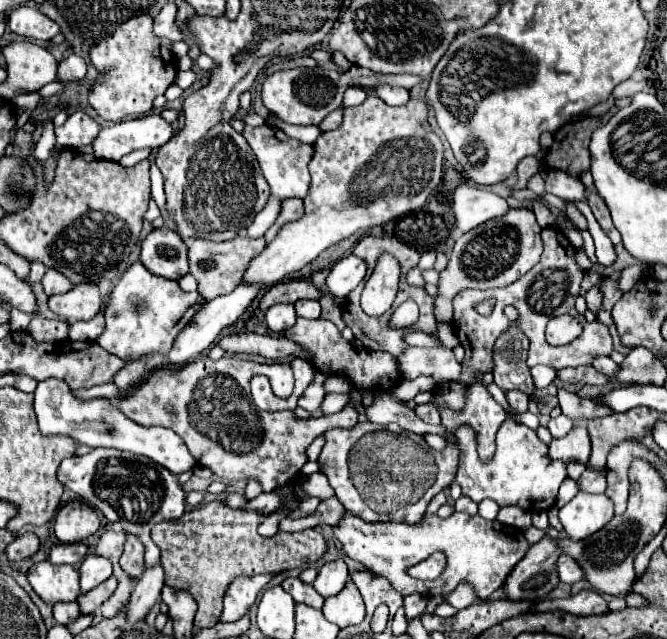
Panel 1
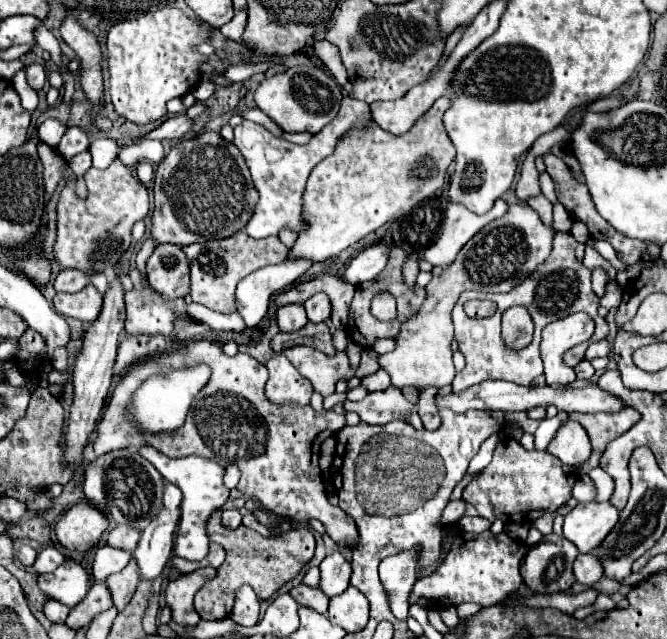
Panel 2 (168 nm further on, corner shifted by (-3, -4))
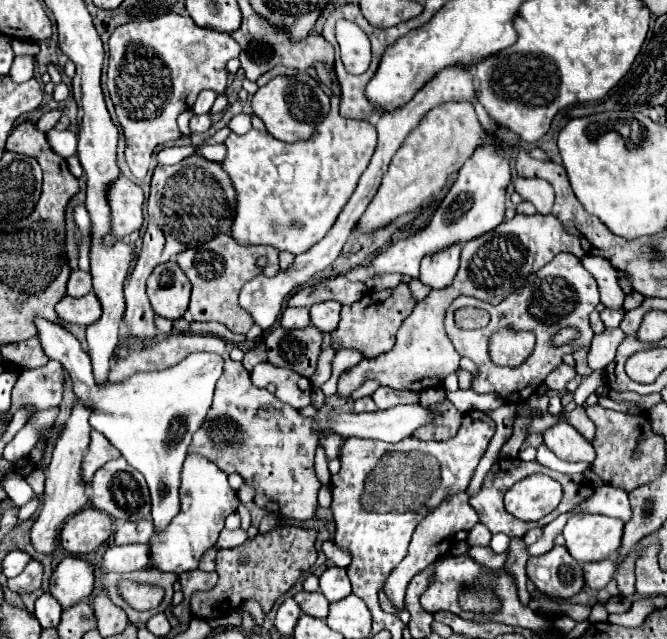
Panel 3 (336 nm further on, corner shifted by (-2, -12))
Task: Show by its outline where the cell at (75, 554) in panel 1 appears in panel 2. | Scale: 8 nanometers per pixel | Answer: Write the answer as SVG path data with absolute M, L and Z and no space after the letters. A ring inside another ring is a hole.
M49 546L45 550L41 550L37 554L37 560L33 564L33 568L39 572L39 574L45 574L45 572L53 572L61 562L69 560L65 554L61 554L55 546Z

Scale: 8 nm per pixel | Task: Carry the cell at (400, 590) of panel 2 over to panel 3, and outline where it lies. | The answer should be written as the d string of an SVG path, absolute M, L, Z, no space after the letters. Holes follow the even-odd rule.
M466 491L458 492L458 494L452 494L445 502L442 502L440 506L436 506L434 510L430 510L422 522L416 526L414 534L412 534L412 540L410 540L410 548L408 548L408 554L404 556L404 560L398 564L398 568L388 576L386 580L386 586L384 586L384 594L398 606L398 608L404 608L404 594L406 594L406 588L410 584L410 580L426 570L430 564L434 564L438 558L446 556L452 548L452 544L458 540L458 534L462 534L460 538L464 538L470 528L478 522L478 516L476 512L470 508L468 504L468 498L470 496ZM442 544L442 546L440 546ZM442 548L442 550L438 550Z

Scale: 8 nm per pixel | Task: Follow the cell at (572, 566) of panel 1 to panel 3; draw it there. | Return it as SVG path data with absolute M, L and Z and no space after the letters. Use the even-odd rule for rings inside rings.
M600 560L600 562L590 562L584 564L584 578L586 578L586 586L594 588L594 590L602 590L616 572L616 564L614 560Z

